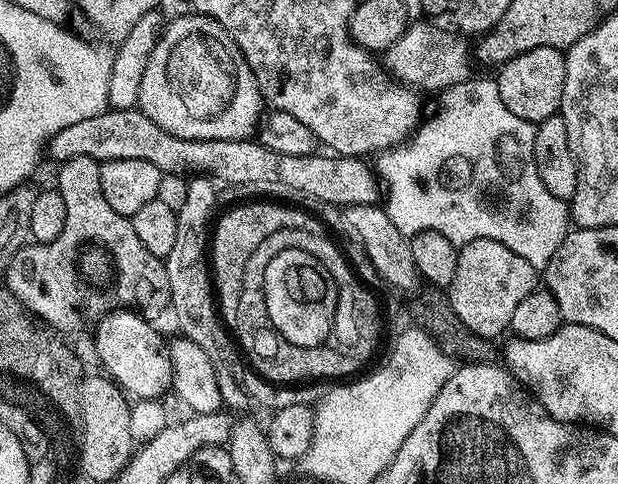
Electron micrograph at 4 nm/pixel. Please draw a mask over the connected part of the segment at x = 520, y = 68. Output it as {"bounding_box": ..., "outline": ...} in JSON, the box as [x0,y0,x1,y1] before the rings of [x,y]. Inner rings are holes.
{"bounding_box":[495,46,565,124],"outline":[[[550,46],[531,48],[531,52],[516,54],[498,70],[501,71],[495,74],[495,81],[499,96],[503,96],[503,104],[507,104],[515,116],[536,124],[560,111],[565,79],[565,56],[562,51]]]}

